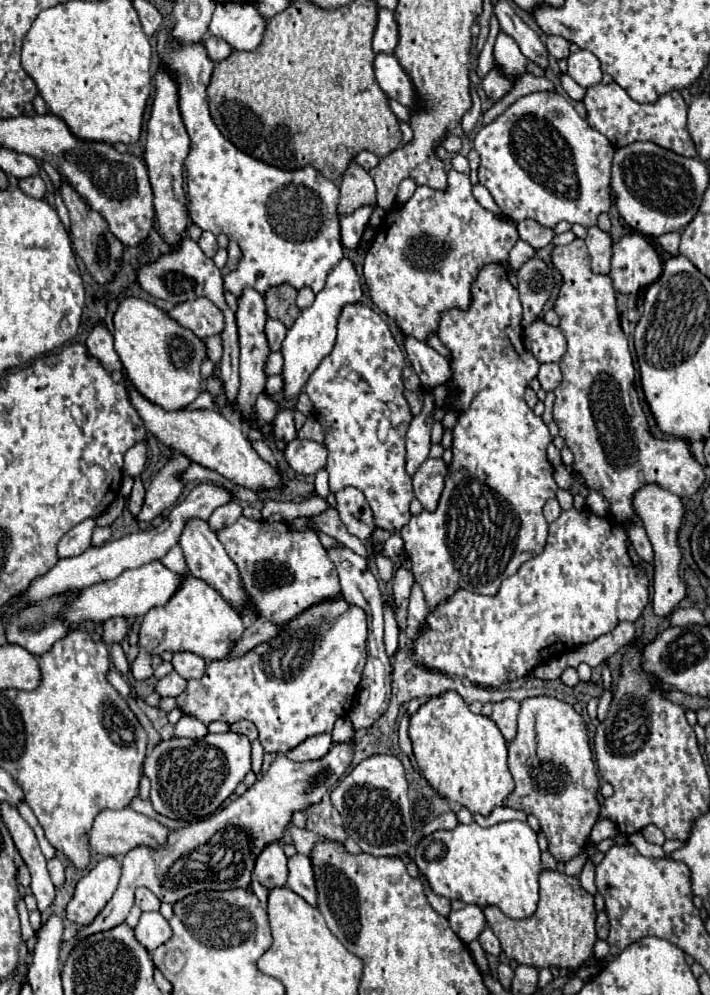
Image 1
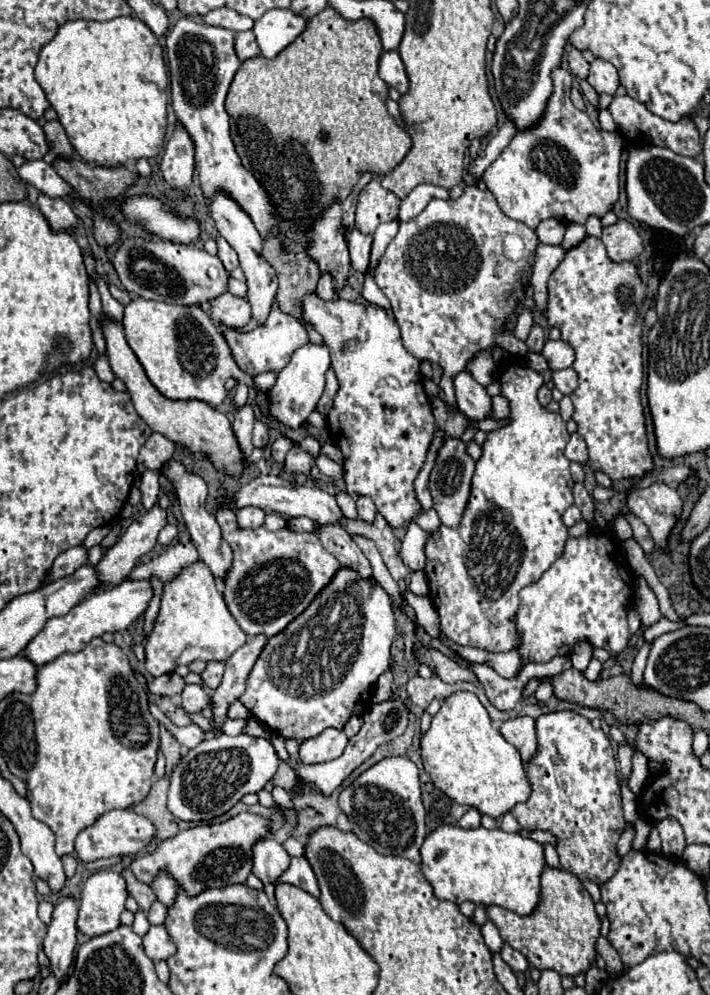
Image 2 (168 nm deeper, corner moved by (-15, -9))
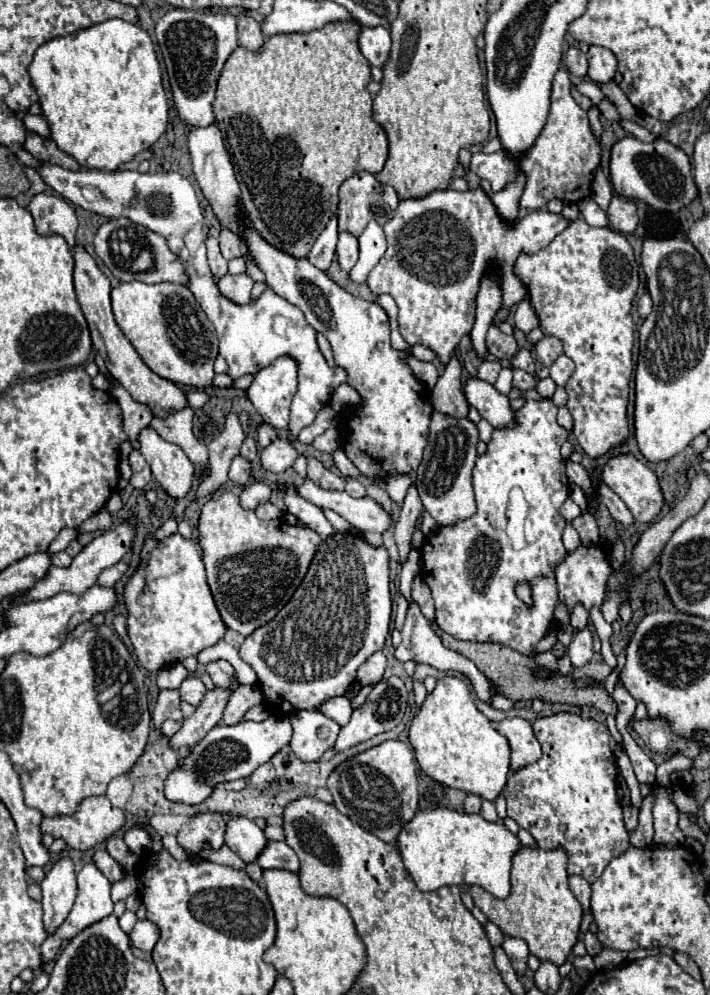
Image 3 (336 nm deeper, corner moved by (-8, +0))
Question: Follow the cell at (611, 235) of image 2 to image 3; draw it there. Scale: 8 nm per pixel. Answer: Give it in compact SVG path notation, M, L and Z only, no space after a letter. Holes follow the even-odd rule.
M612 197L612 203L606 211L608 215L608 223L614 231L628 235L634 233L636 225L638 225L638 215L636 215L636 205L622 199L622 197Z

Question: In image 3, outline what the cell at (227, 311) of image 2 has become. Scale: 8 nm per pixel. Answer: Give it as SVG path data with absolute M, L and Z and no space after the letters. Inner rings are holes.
M246 273L240 275L224 275L218 279L218 289L220 293L234 301L236 305L248 305L250 303L250 291L252 291L252 279Z

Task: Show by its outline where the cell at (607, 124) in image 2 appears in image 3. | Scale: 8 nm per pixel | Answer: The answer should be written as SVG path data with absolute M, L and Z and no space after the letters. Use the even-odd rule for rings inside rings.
M604 99L599 105L598 109L602 116L604 116L609 121L620 121L620 116L617 116L617 110L613 106L613 104L609 101Z

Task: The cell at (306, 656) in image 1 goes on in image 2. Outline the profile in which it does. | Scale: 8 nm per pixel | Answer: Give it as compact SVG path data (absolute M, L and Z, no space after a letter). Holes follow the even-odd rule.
M341 566L305 612L299 614L283 632L267 640L247 678L247 690L239 700L269 730L297 742L317 736L325 728L343 728L349 716L363 714L371 706L373 684L389 668L395 634L395 614L389 594L375 582L375 578L365 580L355 570Z

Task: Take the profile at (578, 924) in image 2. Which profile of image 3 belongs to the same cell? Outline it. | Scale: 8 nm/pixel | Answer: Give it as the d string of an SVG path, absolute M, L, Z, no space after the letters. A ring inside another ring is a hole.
M522 847L514 855L512 865L512 891L508 899L496 899L478 885L470 887L474 905L500 927L508 937L518 937L528 943L532 955L540 961L548 959L554 965L562 965L572 953L582 921L582 907L568 885L568 855L562 849L544 851L540 847Z

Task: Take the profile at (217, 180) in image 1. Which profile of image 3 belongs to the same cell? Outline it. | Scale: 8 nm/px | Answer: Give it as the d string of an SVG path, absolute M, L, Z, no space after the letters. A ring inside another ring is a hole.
M172 9L156 23L156 39L166 63L174 95L174 107L180 119L188 127L208 127L216 123L212 103L220 71L226 59L238 47L236 17L230 13Z

